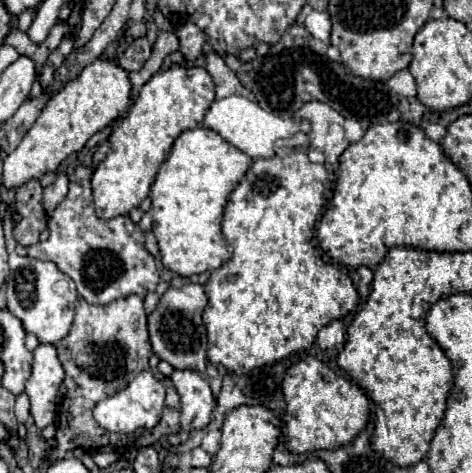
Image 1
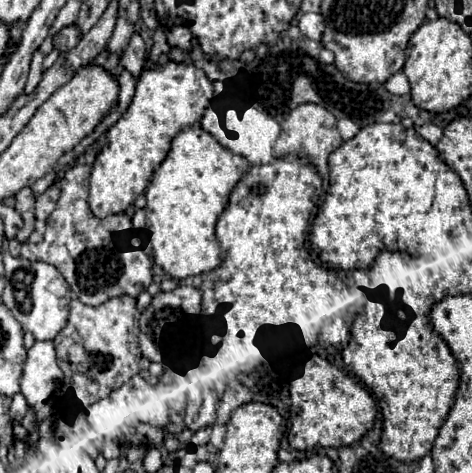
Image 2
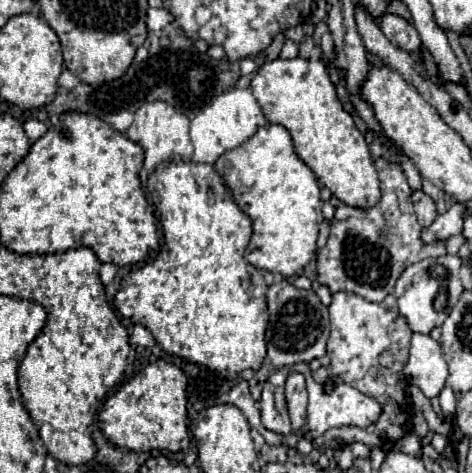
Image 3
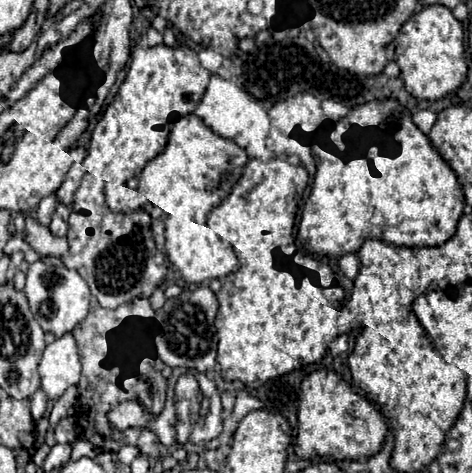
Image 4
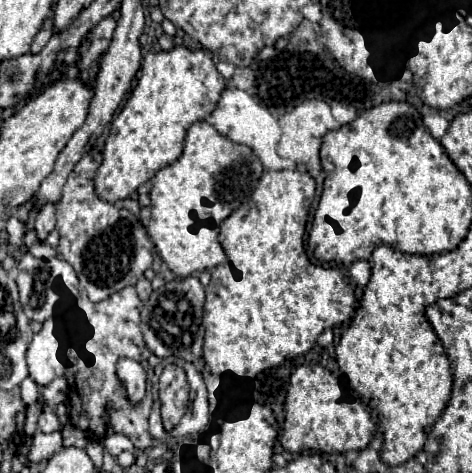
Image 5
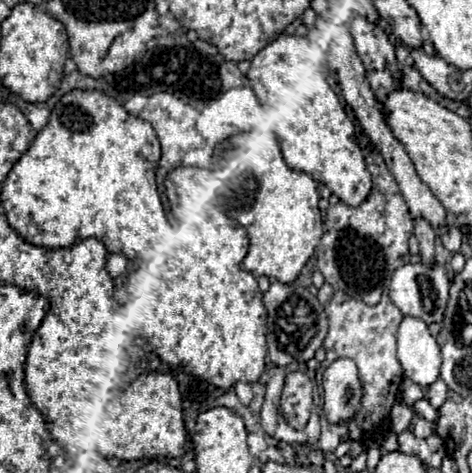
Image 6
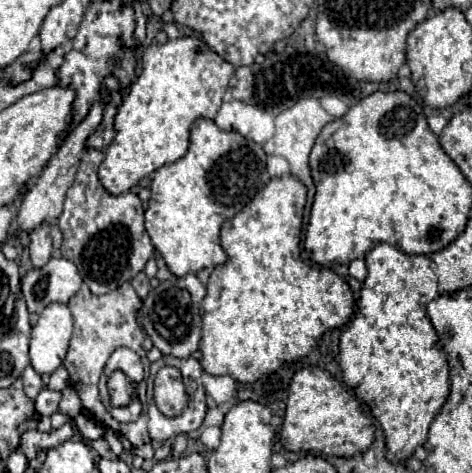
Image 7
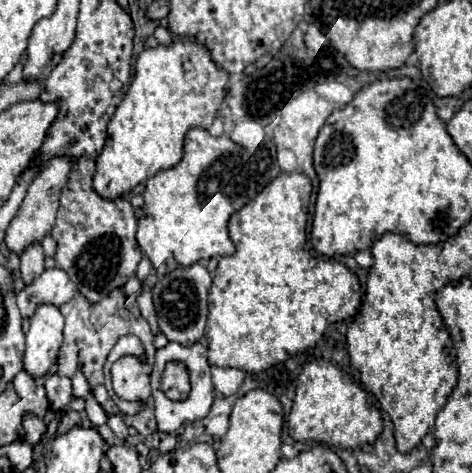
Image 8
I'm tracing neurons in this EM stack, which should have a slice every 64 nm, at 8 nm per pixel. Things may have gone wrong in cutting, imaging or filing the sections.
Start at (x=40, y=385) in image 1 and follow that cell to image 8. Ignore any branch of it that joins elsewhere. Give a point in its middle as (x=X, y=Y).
(x=44, y=340)

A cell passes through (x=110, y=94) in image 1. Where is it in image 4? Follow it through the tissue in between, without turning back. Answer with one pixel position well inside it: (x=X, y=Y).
(x=41, y=163)

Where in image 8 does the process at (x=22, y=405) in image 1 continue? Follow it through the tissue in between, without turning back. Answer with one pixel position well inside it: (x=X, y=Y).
(x=25, y=387)

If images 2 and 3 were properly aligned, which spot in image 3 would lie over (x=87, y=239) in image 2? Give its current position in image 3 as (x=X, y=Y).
(x=379, y=236)

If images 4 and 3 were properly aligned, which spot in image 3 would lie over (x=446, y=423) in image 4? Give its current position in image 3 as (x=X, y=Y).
(x=38, y=415)

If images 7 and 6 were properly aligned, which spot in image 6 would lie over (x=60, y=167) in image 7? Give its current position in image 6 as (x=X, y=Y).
(x=408, y=173)

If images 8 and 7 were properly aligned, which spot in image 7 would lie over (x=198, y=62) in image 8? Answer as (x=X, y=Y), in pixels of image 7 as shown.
(x=206, y=52)

